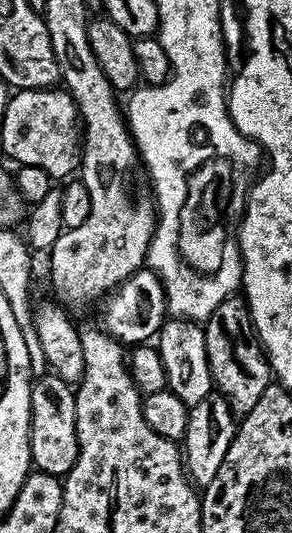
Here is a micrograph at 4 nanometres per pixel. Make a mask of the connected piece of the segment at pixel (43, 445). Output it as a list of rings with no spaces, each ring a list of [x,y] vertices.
[[[40,376],[31,387],[31,464],[38,472],[63,479],[78,458],[75,389],[59,376]]]

